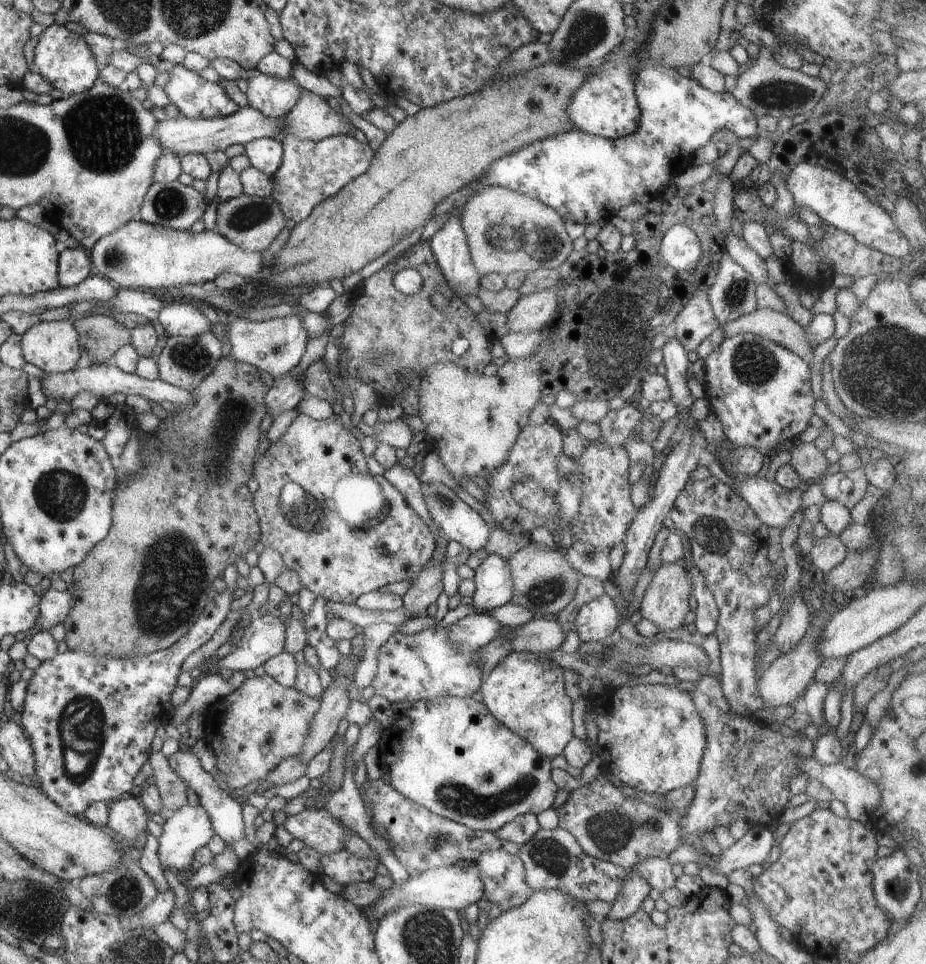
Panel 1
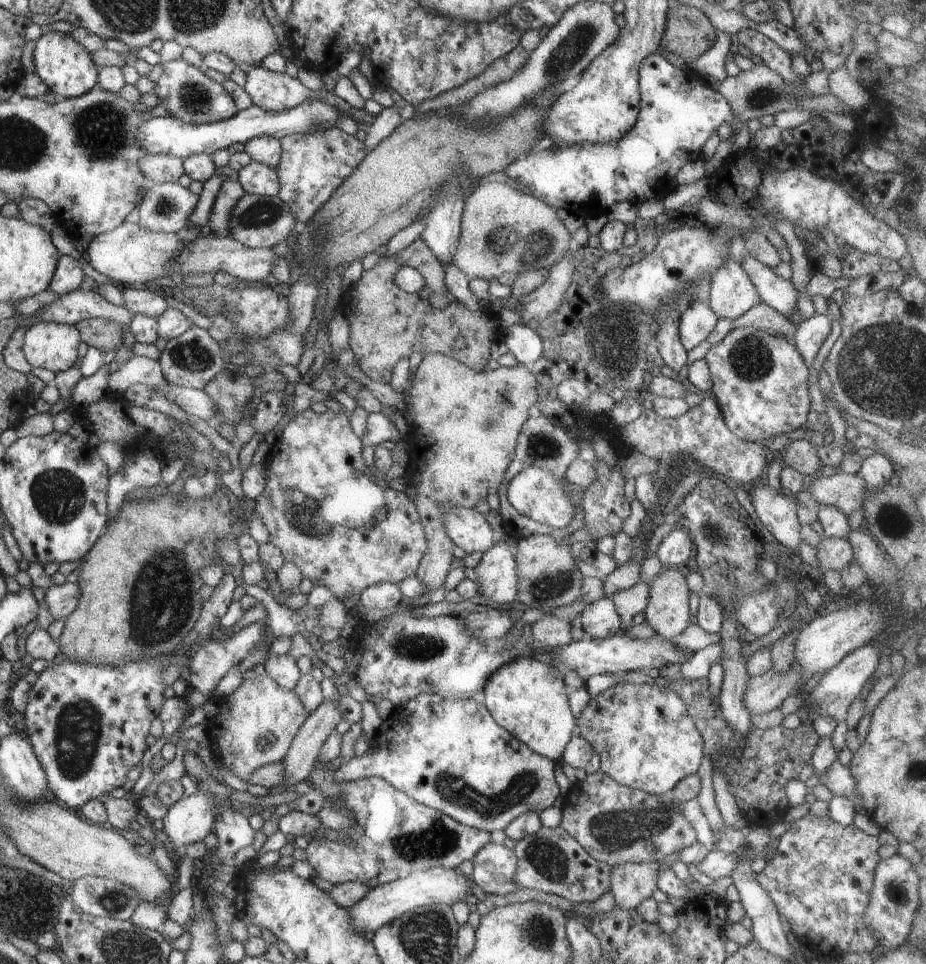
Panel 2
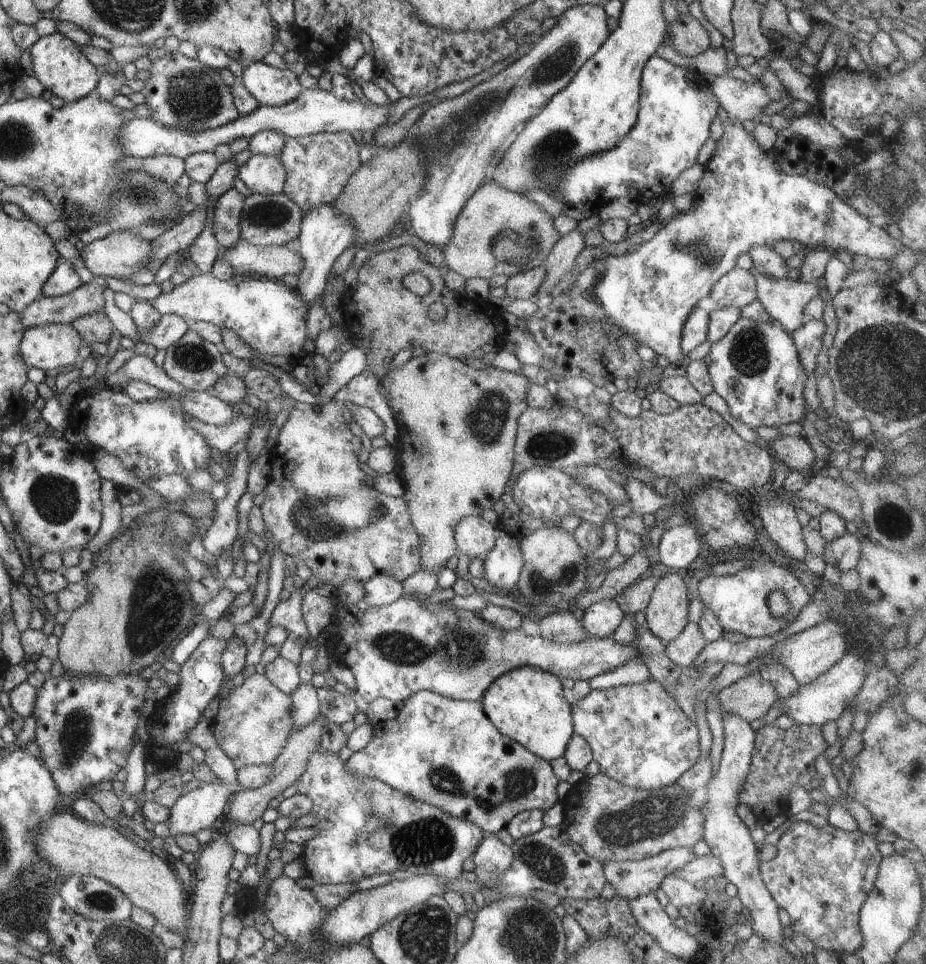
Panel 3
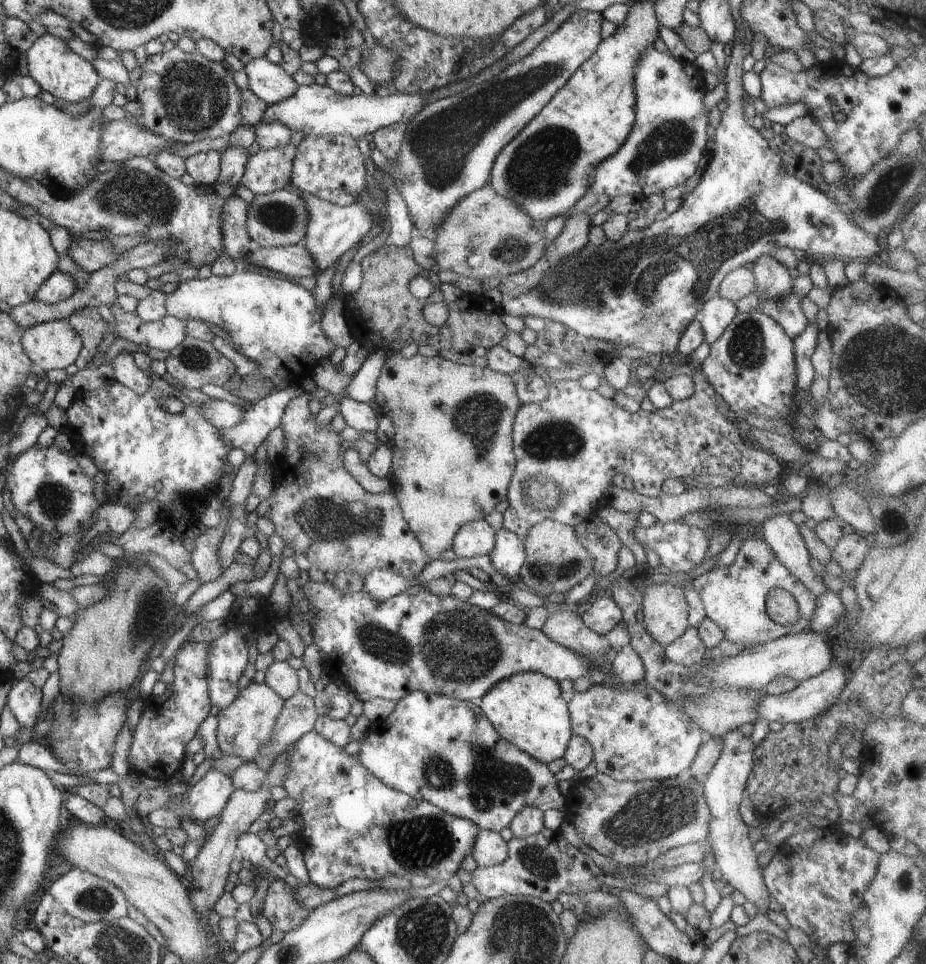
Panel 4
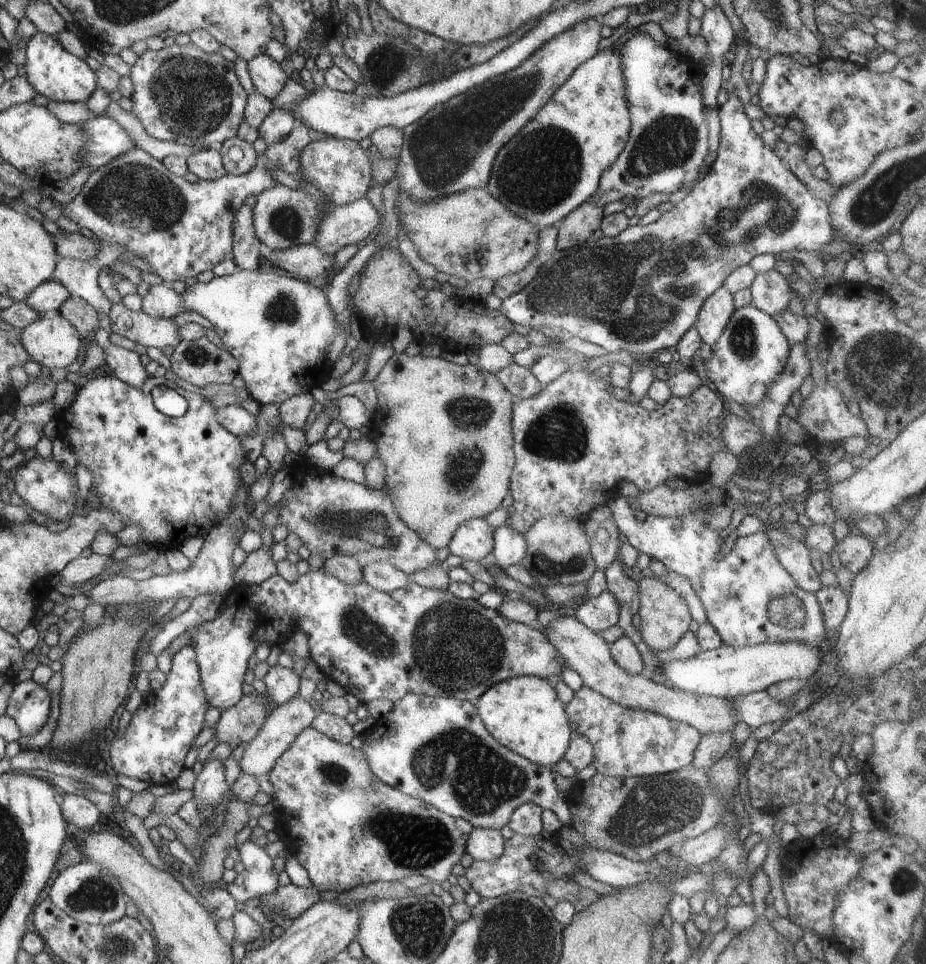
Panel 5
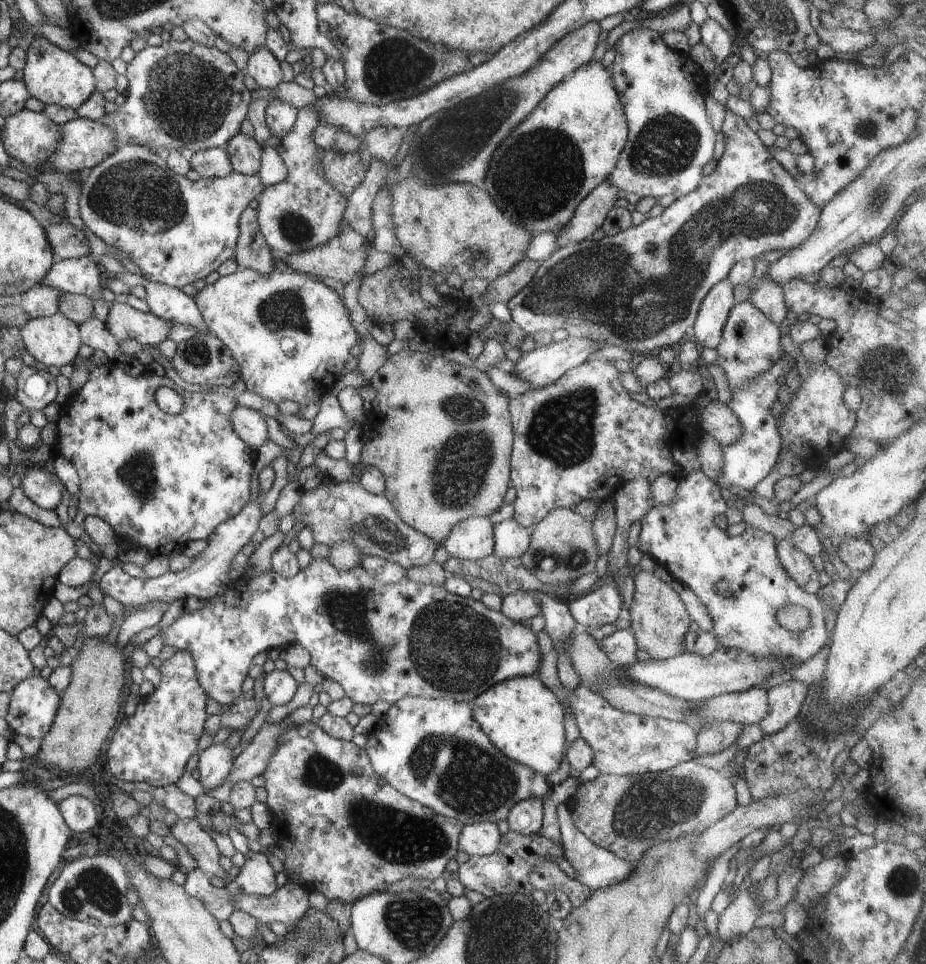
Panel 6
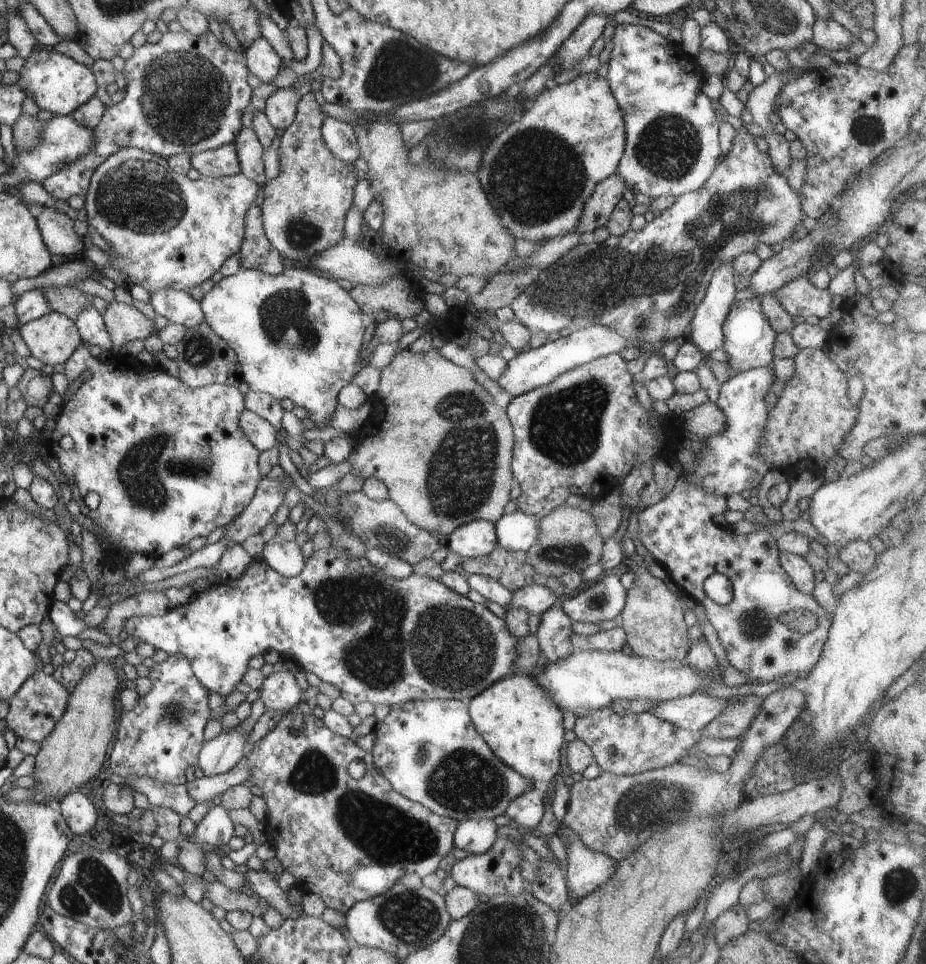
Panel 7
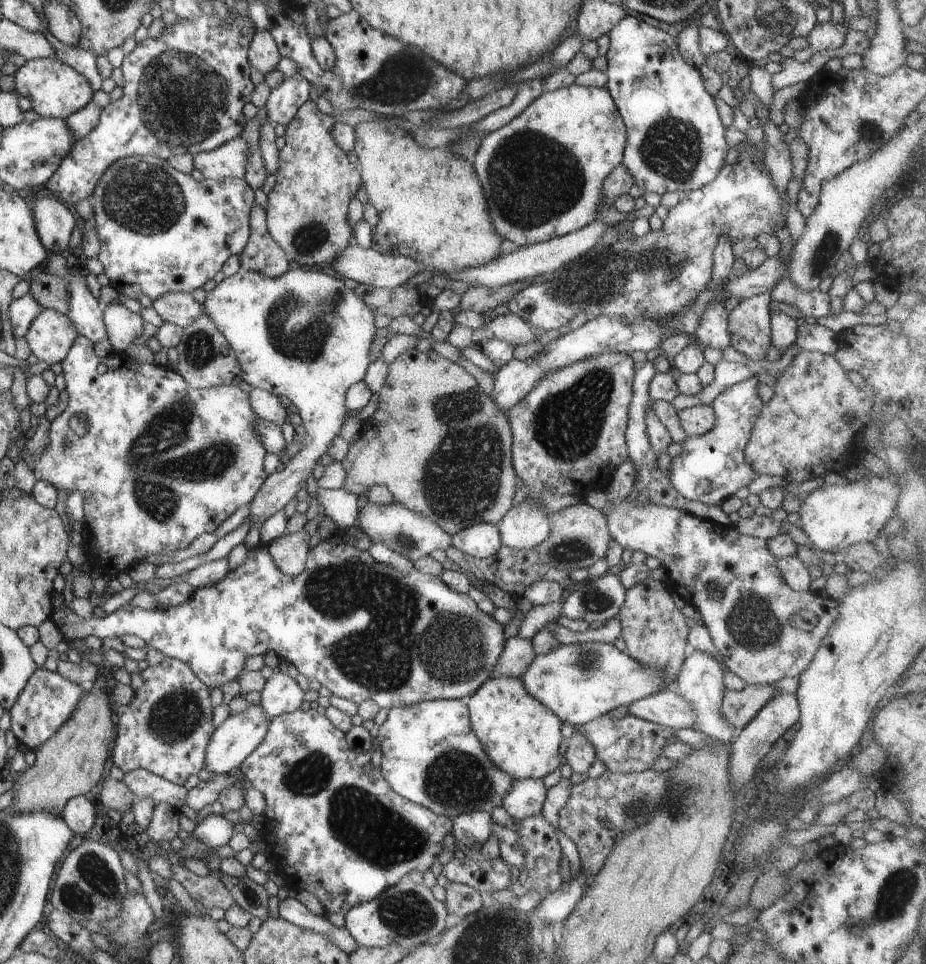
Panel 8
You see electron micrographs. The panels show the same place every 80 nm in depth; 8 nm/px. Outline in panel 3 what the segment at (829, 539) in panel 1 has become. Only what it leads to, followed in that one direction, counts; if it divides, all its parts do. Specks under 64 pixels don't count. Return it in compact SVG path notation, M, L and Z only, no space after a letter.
M848 532L836 540L828 541L822 557L825 564L830 564L843 573L851 568L857 568L860 547L860 533L852 534Z

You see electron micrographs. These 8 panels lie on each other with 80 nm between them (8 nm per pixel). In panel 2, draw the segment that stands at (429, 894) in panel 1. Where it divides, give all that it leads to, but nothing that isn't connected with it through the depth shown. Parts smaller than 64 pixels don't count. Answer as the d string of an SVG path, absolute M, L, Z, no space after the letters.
M444 867L428 869L425 871L412 871L404 878L395 881L383 882L373 888L350 911L351 919L355 931L359 933L368 930L378 930L382 925L390 924L391 920L396 920L402 913L410 909L431 905L432 903L450 905L458 900L466 902L467 896L472 895L471 888L474 882L466 876L460 868L447 869Z

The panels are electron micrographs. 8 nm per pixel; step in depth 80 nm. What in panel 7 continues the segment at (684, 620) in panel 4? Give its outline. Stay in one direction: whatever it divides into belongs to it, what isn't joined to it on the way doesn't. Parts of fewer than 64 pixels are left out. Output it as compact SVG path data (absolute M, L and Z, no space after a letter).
M644 564L635 567L634 583L627 591L627 599L620 613L622 626L627 634L628 652L657 661L684 659L692 641L684 621L682 602L666 587L662 579L650 573Z

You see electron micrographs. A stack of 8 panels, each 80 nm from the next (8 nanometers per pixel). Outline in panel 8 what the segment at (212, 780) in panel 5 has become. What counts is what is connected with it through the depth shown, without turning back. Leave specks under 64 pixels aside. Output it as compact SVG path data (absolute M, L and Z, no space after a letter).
M260 704L256 706L250 705L244 712L238 714L230 714L230 716L216 728L210 737L205 750L205 767L215 775L226 774L229 773L232 768L239 768L242 761L265 739L270 724L268 720L266 720L267 717L268 714Z

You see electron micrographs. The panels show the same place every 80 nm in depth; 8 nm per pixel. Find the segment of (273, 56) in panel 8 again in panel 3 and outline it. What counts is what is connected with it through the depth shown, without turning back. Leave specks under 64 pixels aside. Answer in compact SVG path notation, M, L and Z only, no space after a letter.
M260 61L243 70L243 85L260 105L279 107L295 101L303 86L288 69L277 69Z

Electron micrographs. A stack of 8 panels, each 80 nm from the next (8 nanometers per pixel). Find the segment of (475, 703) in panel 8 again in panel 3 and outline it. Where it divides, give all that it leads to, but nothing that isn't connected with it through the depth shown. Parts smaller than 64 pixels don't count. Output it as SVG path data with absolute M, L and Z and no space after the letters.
M522 665L498 676L481 696L481 703L488 718L504 736L549 761L563 756L575 734L572 705L564 697L560 678L534 665Z

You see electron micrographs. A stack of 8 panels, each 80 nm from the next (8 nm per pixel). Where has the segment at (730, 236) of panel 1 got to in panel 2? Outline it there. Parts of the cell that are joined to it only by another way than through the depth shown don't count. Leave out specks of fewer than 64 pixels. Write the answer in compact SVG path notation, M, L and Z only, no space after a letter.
M748 252L741 265L759 292L761 302L790 319L789 314L798 302L798 292L794 289L792 281L777 276L768 265L764 265Z

